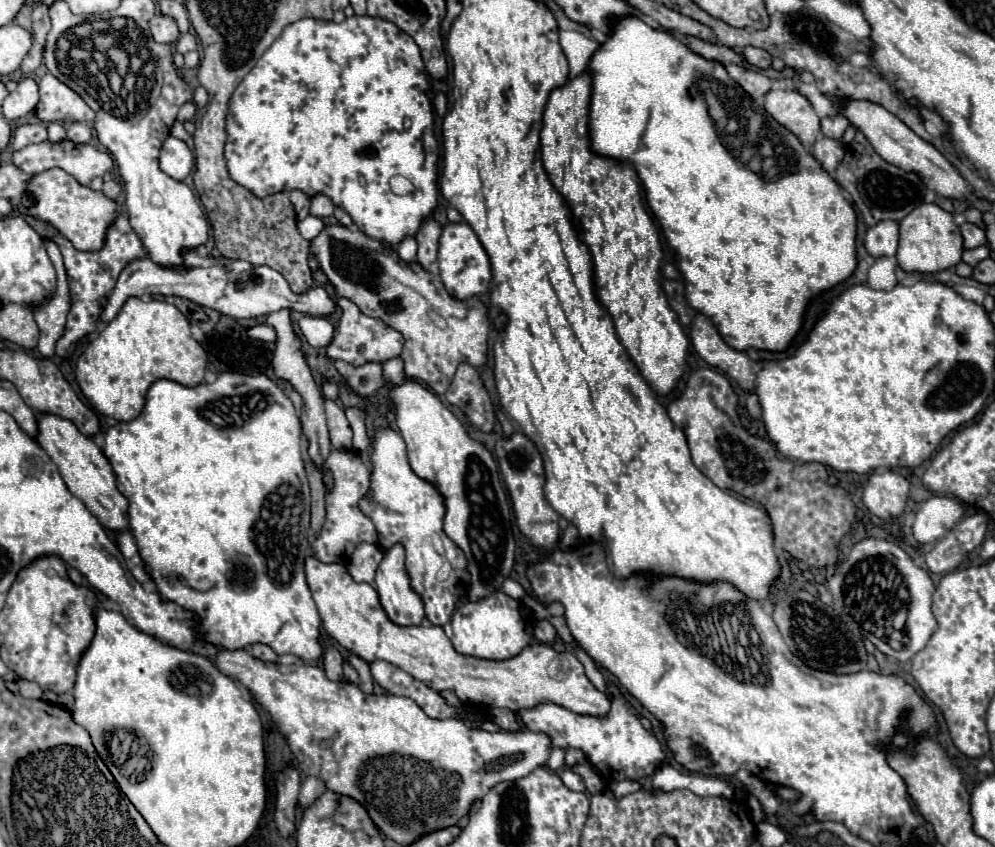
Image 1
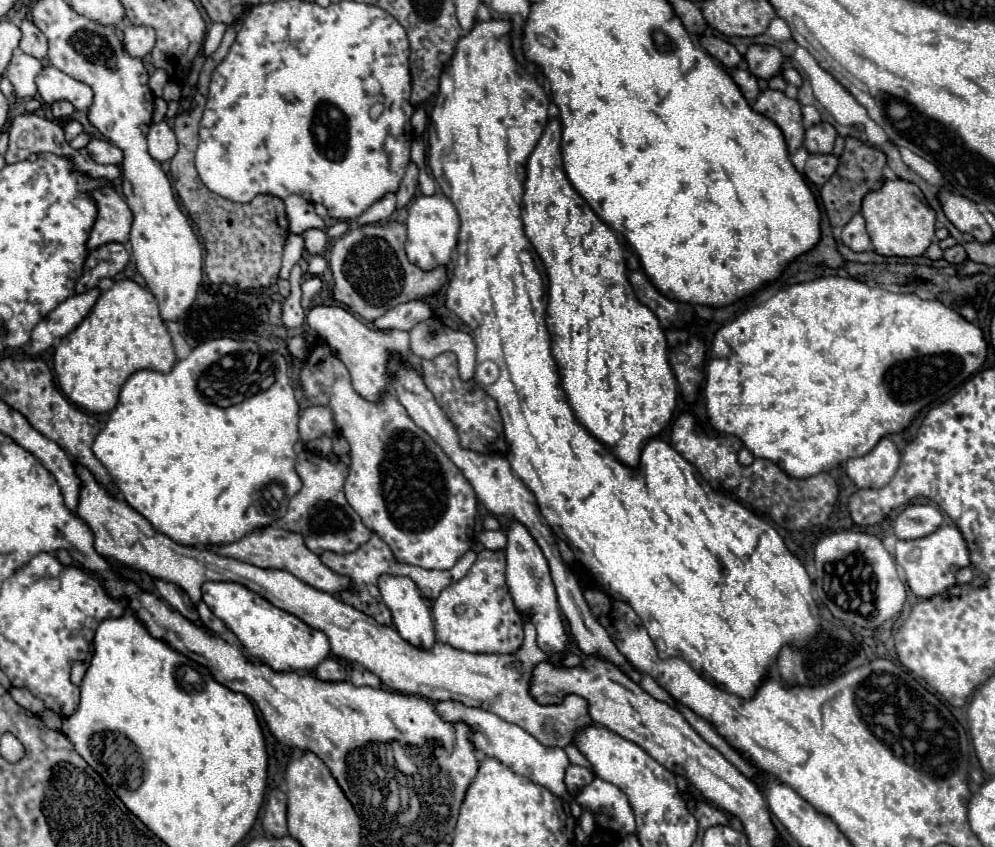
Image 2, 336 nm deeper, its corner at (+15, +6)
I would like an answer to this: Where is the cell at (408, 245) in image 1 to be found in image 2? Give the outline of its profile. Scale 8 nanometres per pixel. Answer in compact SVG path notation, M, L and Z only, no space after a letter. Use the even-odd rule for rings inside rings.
M388 194L384 196L382 200L378 200L376 204L372 204L372 208L368 208L360 218L358 218L358 224L364 226L364 224L378 224L378 222L386 222L392 212L396 210L396 196L394 194Z

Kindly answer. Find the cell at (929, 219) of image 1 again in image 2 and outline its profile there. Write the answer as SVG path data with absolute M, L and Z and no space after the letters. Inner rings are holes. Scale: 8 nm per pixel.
M886 180L880 192L870 192L862 204L862 216L866 218L866 230L874 250L882 256L916 258L922 256L936 240L936 212L928 206L922 190L906 180Z

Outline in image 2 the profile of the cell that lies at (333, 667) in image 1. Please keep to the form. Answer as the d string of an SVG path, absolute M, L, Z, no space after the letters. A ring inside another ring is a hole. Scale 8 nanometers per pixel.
M326 658L326 660L322 660L318 664L316 676L320 680L326 680L326 682L338 682L338 680L344 680L346 678L346 670L344 670L344 666L338 660Z

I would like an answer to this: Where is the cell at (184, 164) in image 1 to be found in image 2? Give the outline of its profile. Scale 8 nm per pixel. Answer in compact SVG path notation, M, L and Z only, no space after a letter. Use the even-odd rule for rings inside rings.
M166 122L152 124L148 132L148 152L156 162L168 162L176 154L176 136Z

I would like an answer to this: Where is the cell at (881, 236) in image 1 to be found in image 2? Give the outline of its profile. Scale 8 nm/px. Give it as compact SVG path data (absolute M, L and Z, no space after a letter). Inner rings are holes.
M856 214L842 230L842 242L854 252L864 252L870 246L870 236L866 232L866 220L862 214Z

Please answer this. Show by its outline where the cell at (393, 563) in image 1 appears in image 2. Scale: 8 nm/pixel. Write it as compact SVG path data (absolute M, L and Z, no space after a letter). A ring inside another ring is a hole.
M382 574L378 578L378 588L400 636L416 648L430 648L436 642L434 624L430 608L424 604L416 584L408 576Z

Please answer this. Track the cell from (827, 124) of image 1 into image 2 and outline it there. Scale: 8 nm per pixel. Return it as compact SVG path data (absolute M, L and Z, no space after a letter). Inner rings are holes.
M820 122L806 130L804 148L810 154L830 154L832 146L834 146L834 138L836 138L834 126L828 122Z

